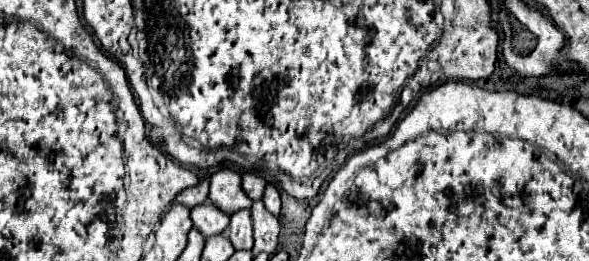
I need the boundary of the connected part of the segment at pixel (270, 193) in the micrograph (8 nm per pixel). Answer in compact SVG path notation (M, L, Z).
M268 185L268 187L266 187L262 201L264 201L266 209L268 209L274 217L280 215L280 193L278 193L278 189L276 189L274 185Z

